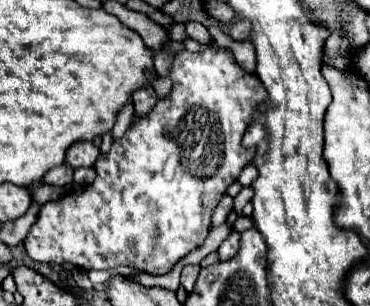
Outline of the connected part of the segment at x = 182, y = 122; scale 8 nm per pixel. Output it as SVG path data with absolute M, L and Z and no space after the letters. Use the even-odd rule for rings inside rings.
M211 47L211 49L205 49L201 53L191 53L191 51L181 51L175 55L175 61L173 61L173 67L171 67L171 79L173 79L173 91L167 99L161 99L157 101L157 105L153 107L153 111L149 113L149 117L143 117L139 119L131 129L127 129L127 133L117 139L113 145L111 145L111 151L103 157L99 157L97 161L97 179L81 193L71 193L71 195L65 195L57 201L49 201L41 207L39 211L39 217L37 221L33 223L33 227L29 229L27 237L25 237L25 249L27 249L27 255L35 261L45 261L45 263L71 263L71 265L79 265L83 269L109 269L111 265L129 265L129 267L135 267L139 271L145 271L149 275L159 275L159 273L167 273L173 269L173 265L183 259L185 255L189 255L193 249L201 247L207 233L209 233L209 225L211 225L211 213L213 209L217 207L217 203L221 201L221 197L225 195L225 189L237 181L237 177L241 175L243 167L251 163L253 159L253 153L255 149L243 149L241 145L241 139L251 123L251 115L253 111L267 99L267 91L263 87L261 81L257 81L255 75L243 71L243 67L237 65L235 57L231 51L227 49L219 49L219 47Z

